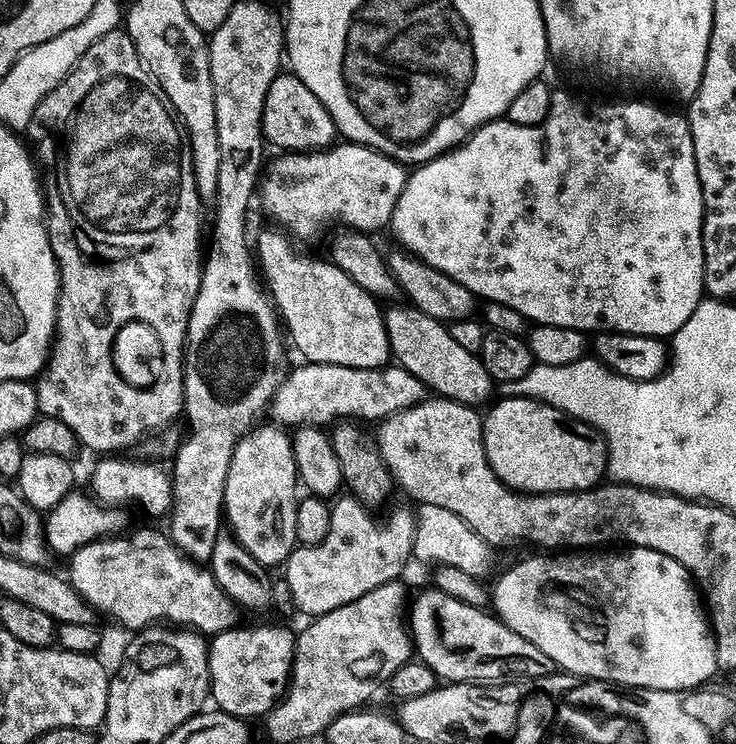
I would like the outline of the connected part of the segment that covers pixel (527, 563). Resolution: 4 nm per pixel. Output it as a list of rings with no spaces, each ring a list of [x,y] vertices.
[[[628,546],[625,552],[604,552],[608,550],[576,550],[571,554],[536,554],[529,560],[520,560],[513,568],[508,568],[496,580],[496,589],[490,592],[490,604],[495,615],[514,634],[522,634],[526,642],[534,642],[542,654],[547,654],[557,669],[563,670],[573,676],[590,680],[609,680],[611,684],[625,684],[626,686],[638,686],[650,690],[674,690],[686,692],[709,683],[712,675],[717,675],[716,667],[716,638],[712,631],[711,623],[706,619],[705,609],[702,607],[701,597],[698,595],[697,585],[694,583],[687,570],[674,558],[662,554],[653,548],[637,548]]]

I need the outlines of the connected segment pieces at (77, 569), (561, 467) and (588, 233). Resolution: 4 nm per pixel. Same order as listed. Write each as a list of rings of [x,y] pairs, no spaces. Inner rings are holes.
[[[140,528],[137,532],[131,532],[113,534],[90,542],[72,553],[67,561],[67,579],[74,586],[74,590],[78,590],[78,594],[82,594],[82,598],[86,598],[89,606],[95,608],[101,617],[109,616],[124,628],[136,628],[132,630],[143,630],[167,622],[172,626],[187,626],[208,638],[237,627],[237,601],[228,597],[222,586],[218,586],[211,567],[201,566],[197,561],[185,556],[167,531]]]
[[[504,396],[489,410],[484,421],[484,449],[495,474],[508,488],[516,492],[585,492],[588,488],[597,487],[605,479],[608,471],[608,444],[604,436],[597,428],[592,428],[586,422],[567,416],[562,410],[558,410],[552,404],[543,404],[541,400],[531,400],[528,396]]]
[[[572,92],[552,93],[552,109],[550,114],[538,126],[518,126],[510,122],[507,118],[491,120],[481,128],[476,129],[471,136],[462,144],[456,145],[441,156],[434,157],[426,163],[413,167],[402,194],[394,206],[394,214],[390,225],[393,231],[405,244],[403,244],[413,255],[425,260],[428,264],[434,266],[436,270],[442,270],[450,278],[462,282],[462,286],[470,289],[481,301],[491,302],[493,304],[505,304],[514,306],[518,314],[522,314],[533,325],[549,324],[550,326],[566,326],[573,328],[585,334],[595,334],[598,332],[625,332],[626,334],[638,334],[639,336],[658,336],[661,338],[670,338],[694,314],[694,310],[699,306],[704,291],[704,191],[700,185],[698,176],[698,166],[696,165],[696,154],[694,152],[694,142],[692,141],[692,130],[688,125],[687,115],[671,112],[668,108],[663,108],[660,104],[651,104],[648,100],[583,100],[580,96],[575,96]]]

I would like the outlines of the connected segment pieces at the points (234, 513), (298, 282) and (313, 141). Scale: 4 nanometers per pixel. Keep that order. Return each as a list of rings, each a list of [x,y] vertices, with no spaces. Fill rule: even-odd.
[[[253,427],[236,444],[224,491],[227,527],[237,542],[265,566],[283,565],[297,547],[298,473],[291,435],[283,427]]]
[[[271,226],[265,232],[260,232],[256,236],[256,248],[254,244],[254,254],[258,259],[258,268],[262,273],[263,281],[266,283],[267,291],[270,293],[277,313],[282,321],[283,327],[286,329],[287,335],[290,337],[290,344],[297,348],[304,355],[303,359],[309,364],[337,364],[338,366],[354,366],[355,368],[383,368],[389,363],[390,357],[393,355],[391,342],[387,336],[387,326],[384,324],[384,312],[382,308],[376,304],[377,297],[371,296],[366,290],[362,290],[362,286],[358,286],[354,282],[354,278],[350,278],[350,274],[343,272],[331,259],[324,258],[319,260],[316,256],[307,256],[304,252],[296,249],[297,241],[293,239],[287,231],[281,230],[279,227]]]
[[[281,74],[274,78],[274,82],[270,82],[270,90],[264,99],[264,138],[271,147],[273,144],[276,150],[315,152],[329,147],[337,139],[337,136],[335,121],[332,120],[326,106],[314,96],[310,86],[302,83],[295,74]]]

